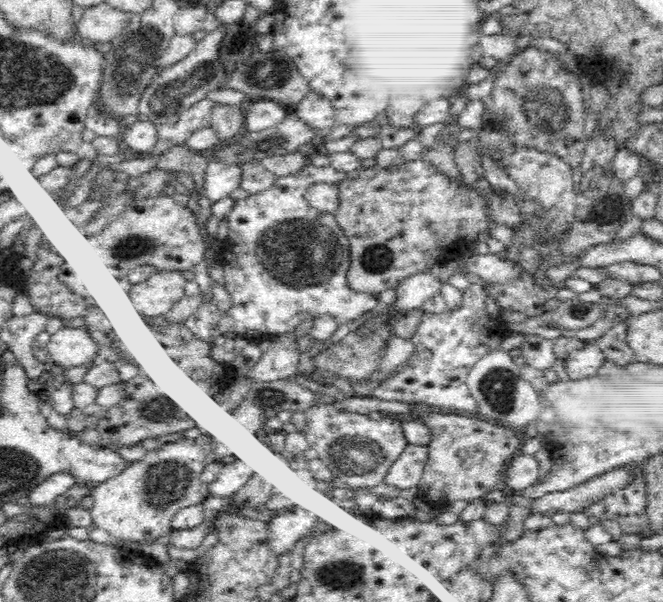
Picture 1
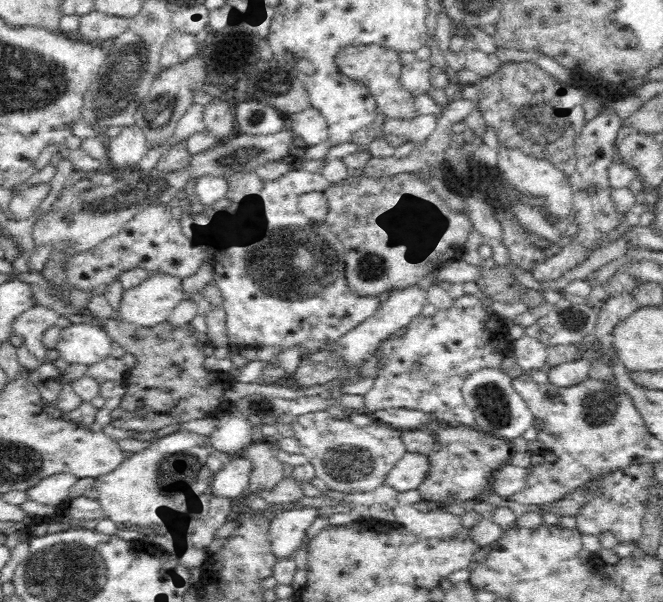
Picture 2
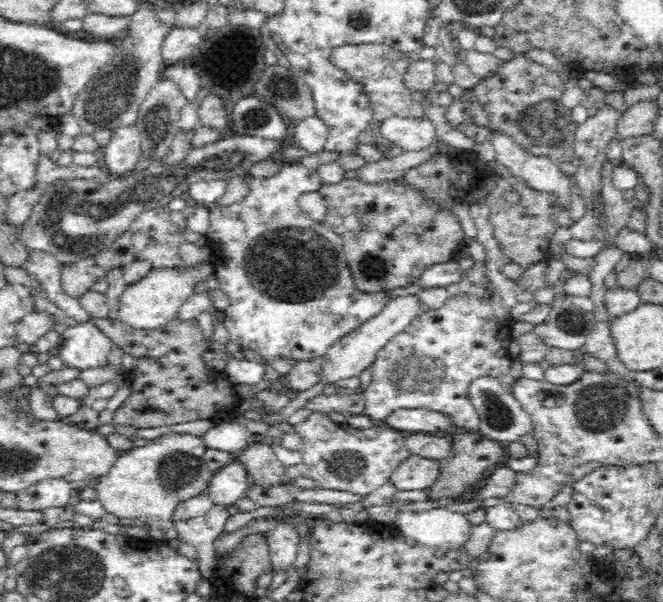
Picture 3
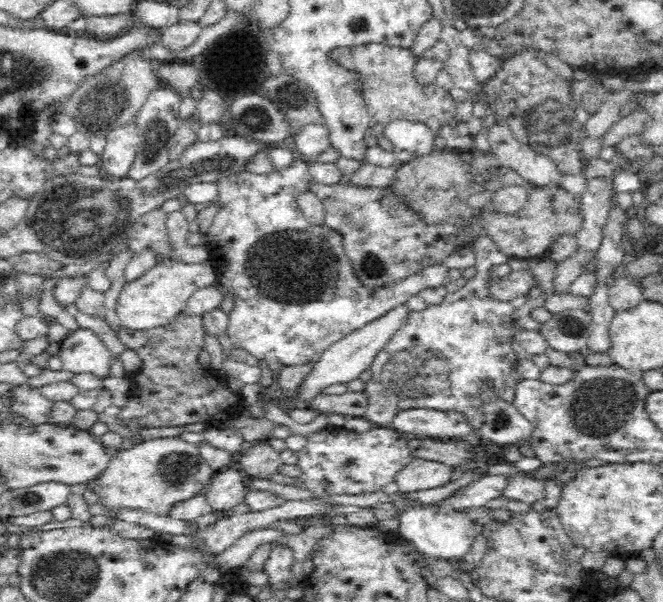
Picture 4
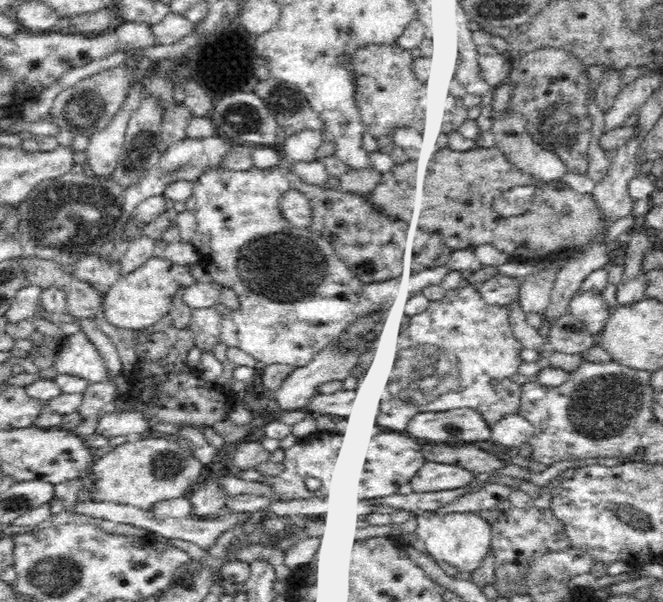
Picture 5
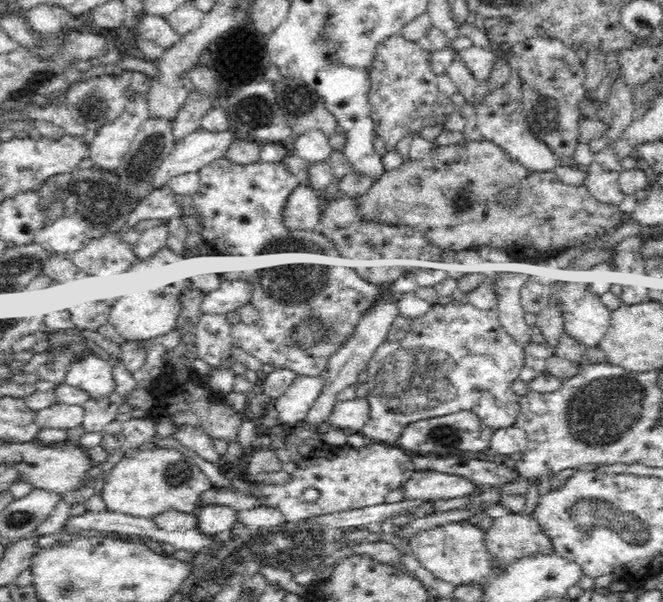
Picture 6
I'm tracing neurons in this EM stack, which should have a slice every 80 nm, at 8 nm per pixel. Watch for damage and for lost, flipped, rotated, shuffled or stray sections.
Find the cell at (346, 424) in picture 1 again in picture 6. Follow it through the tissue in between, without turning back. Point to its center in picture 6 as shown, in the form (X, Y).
(349, 478)

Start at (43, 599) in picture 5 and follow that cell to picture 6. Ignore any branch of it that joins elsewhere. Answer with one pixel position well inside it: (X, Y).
(86, 580)

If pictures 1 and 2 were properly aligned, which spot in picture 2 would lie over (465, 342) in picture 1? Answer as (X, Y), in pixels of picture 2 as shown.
(458, 349)

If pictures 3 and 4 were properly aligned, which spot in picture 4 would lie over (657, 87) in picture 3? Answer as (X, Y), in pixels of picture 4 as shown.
(657, 87)

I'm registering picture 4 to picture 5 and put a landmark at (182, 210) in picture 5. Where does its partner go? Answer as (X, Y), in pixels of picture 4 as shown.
(196, 212)

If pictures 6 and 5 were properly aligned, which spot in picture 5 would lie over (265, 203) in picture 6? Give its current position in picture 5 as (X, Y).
(251, 207)

